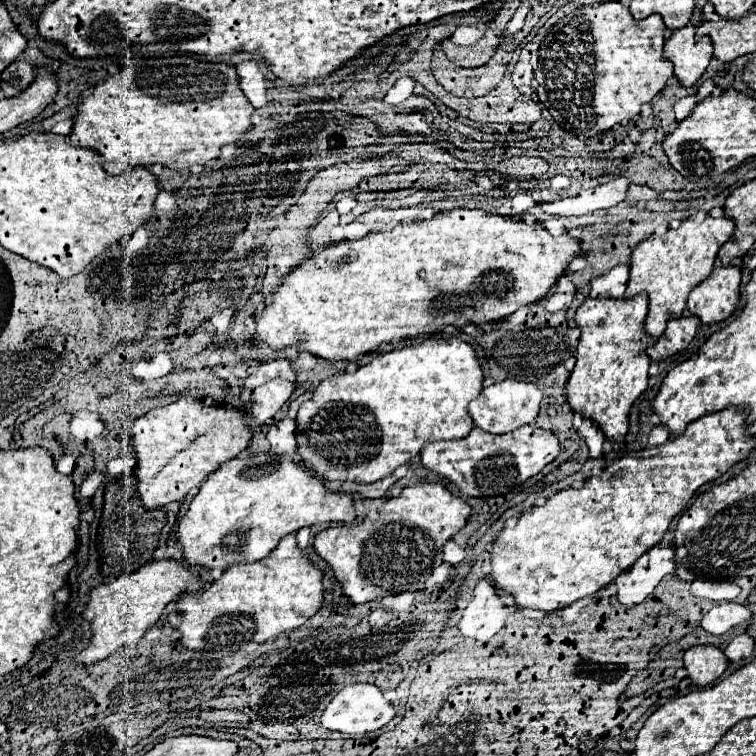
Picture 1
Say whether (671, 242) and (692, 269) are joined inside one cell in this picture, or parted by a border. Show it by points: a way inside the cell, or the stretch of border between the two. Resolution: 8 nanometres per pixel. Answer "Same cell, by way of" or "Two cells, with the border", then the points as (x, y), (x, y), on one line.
Same cell, by way of (681, 257)

